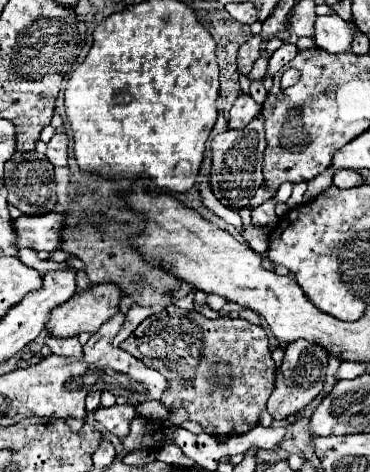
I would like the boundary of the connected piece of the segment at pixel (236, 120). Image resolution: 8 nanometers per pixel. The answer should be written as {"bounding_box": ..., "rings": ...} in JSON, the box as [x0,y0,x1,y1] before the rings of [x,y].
{"bounding_box":[229,93,261,129],"rings":[[[241,93],[229,111],[229,129],[243,129],[255,115],[261,113],[261,105],[251,95]]]}

